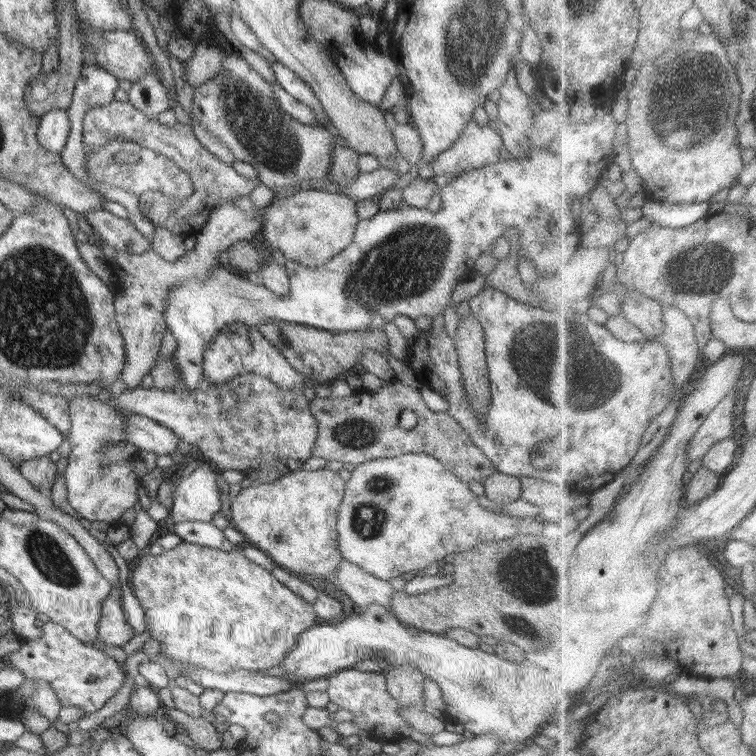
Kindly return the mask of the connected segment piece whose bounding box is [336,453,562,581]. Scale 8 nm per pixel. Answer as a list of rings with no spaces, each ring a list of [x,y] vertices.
[[[424,453],[401,454],[394,458],[377,458],[357,466],[345,483],[344,498],[338,509],[338,550],[342,558],[364,571],[389,581],[405,572],[423,573],[424,568],[444,560],[448,554],[469,551],[477,542],[502,541],[514,534],[550,533],[562,522],[555,517],[516,518],[488,510],[474,495],[468,483],[449,472],[438,459]]]

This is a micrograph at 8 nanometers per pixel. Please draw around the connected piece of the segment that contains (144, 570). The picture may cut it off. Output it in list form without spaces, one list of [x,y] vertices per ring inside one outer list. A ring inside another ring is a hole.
[[[181,542],[160,555],[141,554],[138,566],[131,572],[132,590],[144,609],[150,641],[160,643],[160,653],[174,661],[175,670],[206,668],[216,673],[248,669],[260,671],[280,666],[286,654],[296,646],[298,635],[317,624],[313,604],[280,582],[270,571],[250,561],[243,550],[230,552]]]

